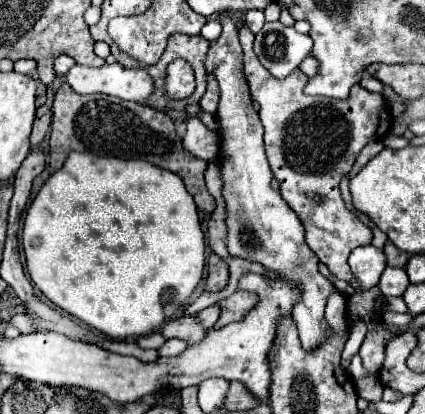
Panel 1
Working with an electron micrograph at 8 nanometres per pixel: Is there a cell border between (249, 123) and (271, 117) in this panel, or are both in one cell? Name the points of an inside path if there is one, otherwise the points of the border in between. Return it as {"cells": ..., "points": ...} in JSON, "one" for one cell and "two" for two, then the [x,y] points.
{"cells":"two","points":[[258,110],[258,114],[263,126],[263,141],[265,144],[265,153],[270,168],[273,172],[273,179]]}

